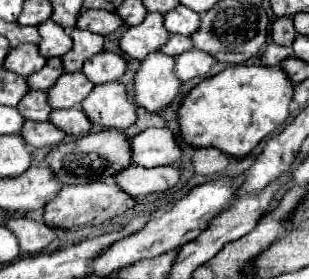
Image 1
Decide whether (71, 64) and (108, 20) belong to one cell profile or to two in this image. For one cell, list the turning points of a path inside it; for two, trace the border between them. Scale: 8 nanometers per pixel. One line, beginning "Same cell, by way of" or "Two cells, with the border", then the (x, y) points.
Two cells, with the border (75, 28), (88, 30), (92, 33), (97, 33), (104, 36)

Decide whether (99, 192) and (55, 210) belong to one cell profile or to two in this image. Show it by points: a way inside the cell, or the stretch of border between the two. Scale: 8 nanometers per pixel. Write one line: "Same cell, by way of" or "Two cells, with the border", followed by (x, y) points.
Same cell, by way of (75, 204)

